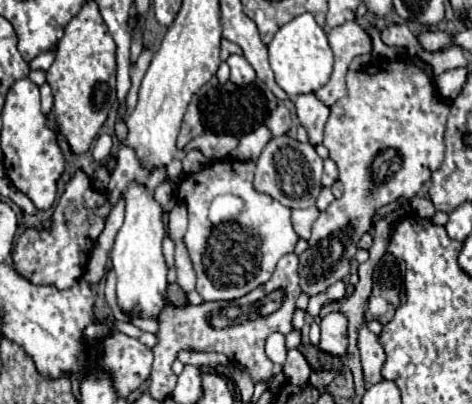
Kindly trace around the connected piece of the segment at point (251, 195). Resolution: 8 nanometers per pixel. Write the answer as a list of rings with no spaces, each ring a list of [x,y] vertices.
[[[214,161],[198,173],[186,175],[178,185],[178,199],[188,205],[188,231],[184,245],[196,271],[196,291],[204,301],[240,299],[264,285],[280,257],[292,253],[298,233],[290,223],[290,209],[252,187],[252,161]]]

